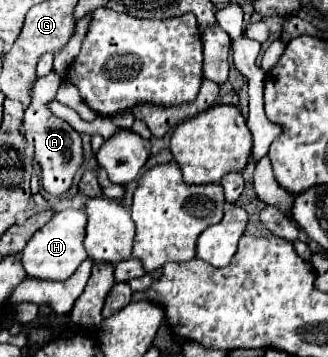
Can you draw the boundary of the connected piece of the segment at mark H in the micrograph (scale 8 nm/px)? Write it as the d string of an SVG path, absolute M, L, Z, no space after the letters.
M66 209L66 211L54 213L52 219L30 237L30 241L22 251L22 265L26 275L32 279L46 279L46 281L68 279L76 271L76 267L88 257L82 245L86 235L84 229L86 229L86 213L82 209L80 211Z

